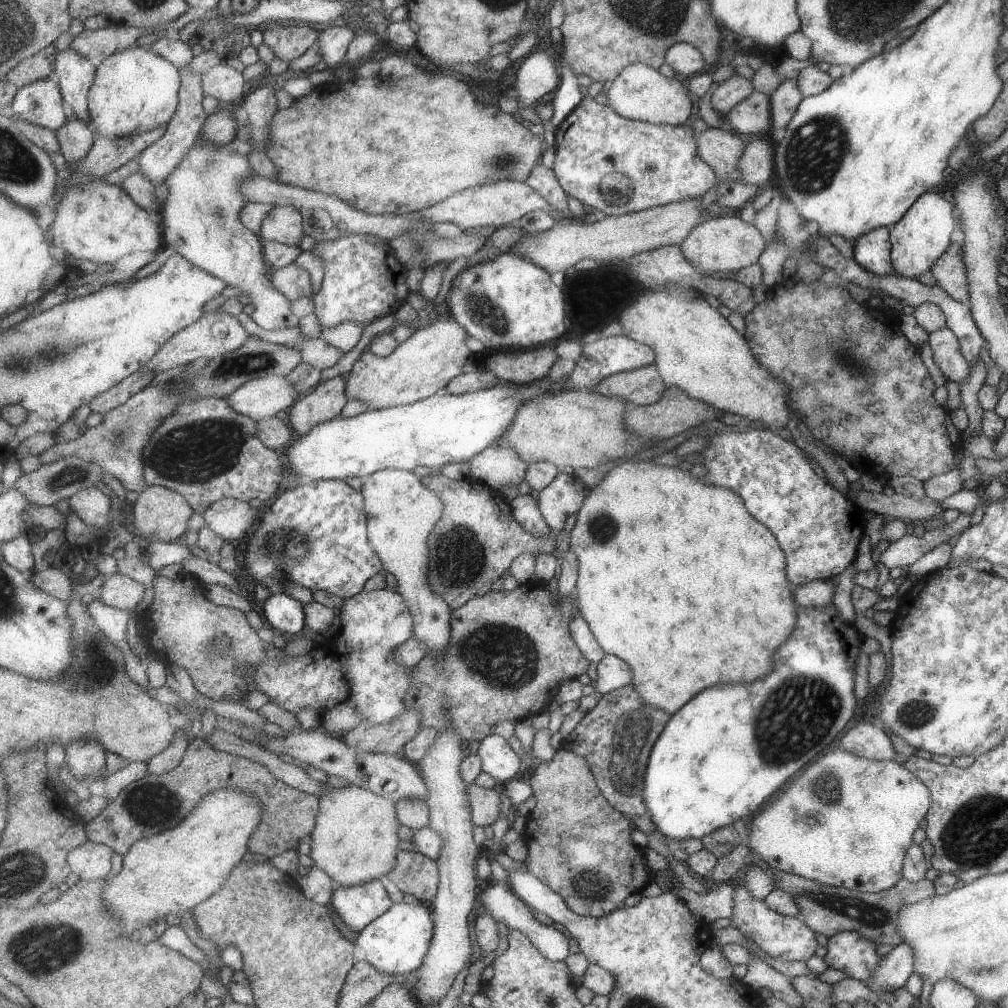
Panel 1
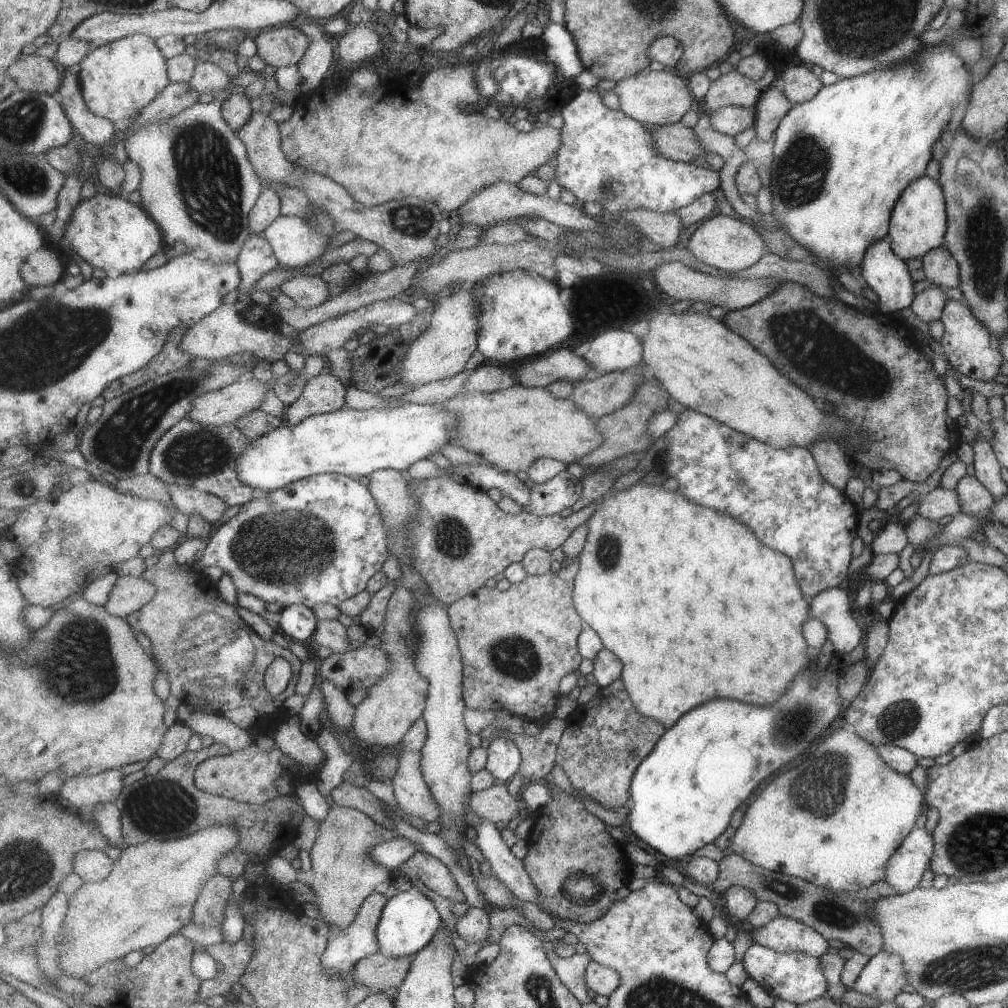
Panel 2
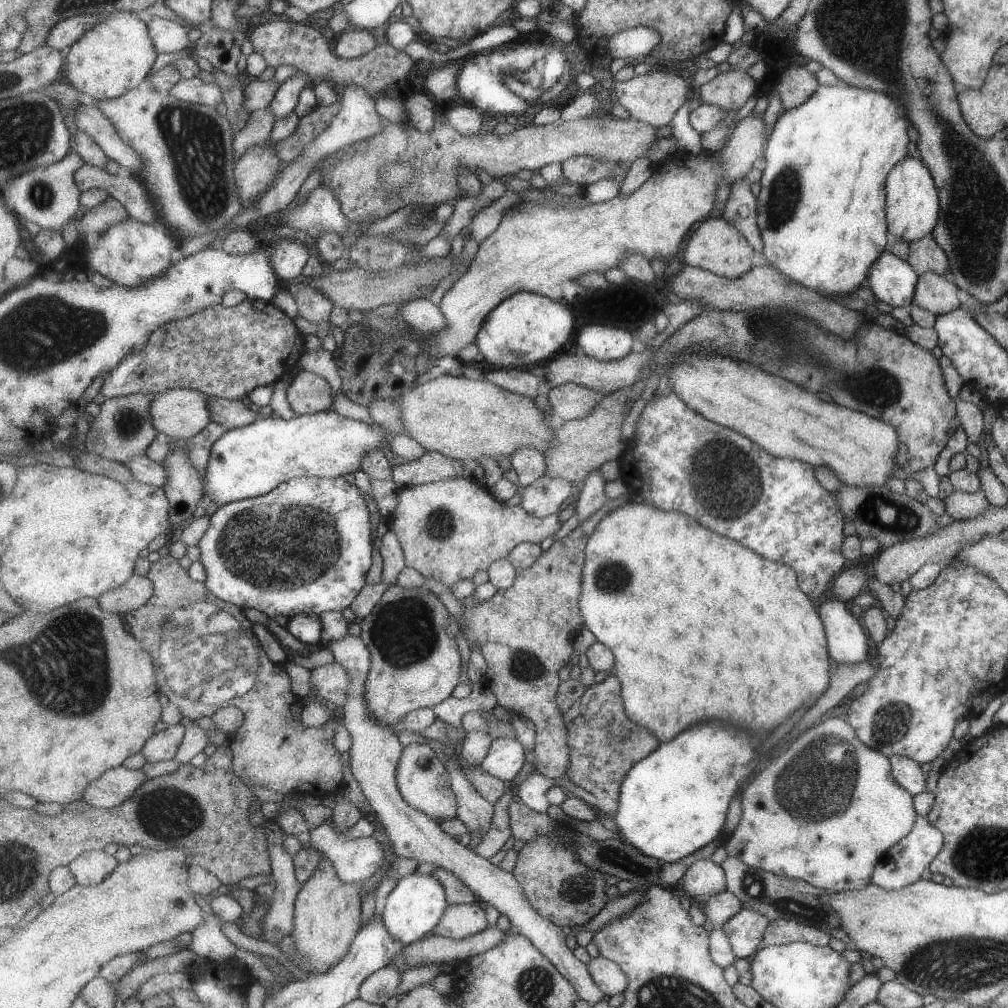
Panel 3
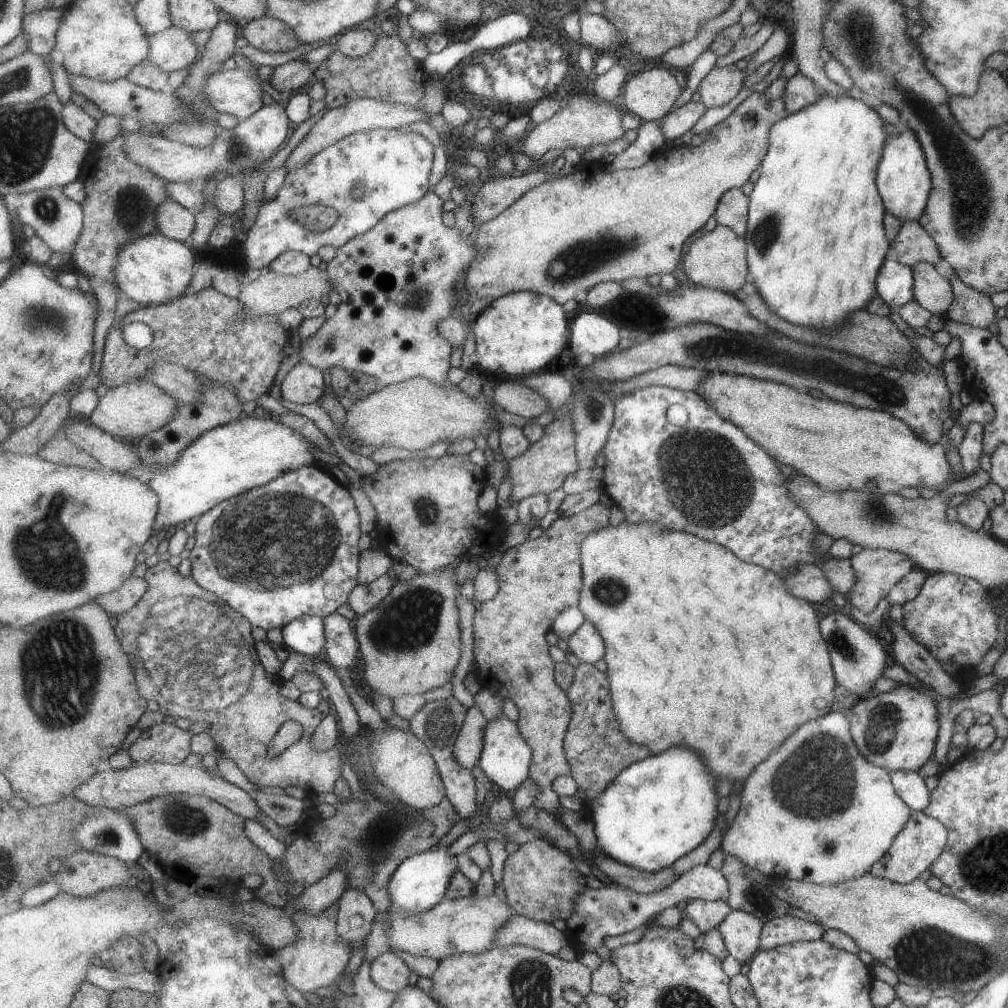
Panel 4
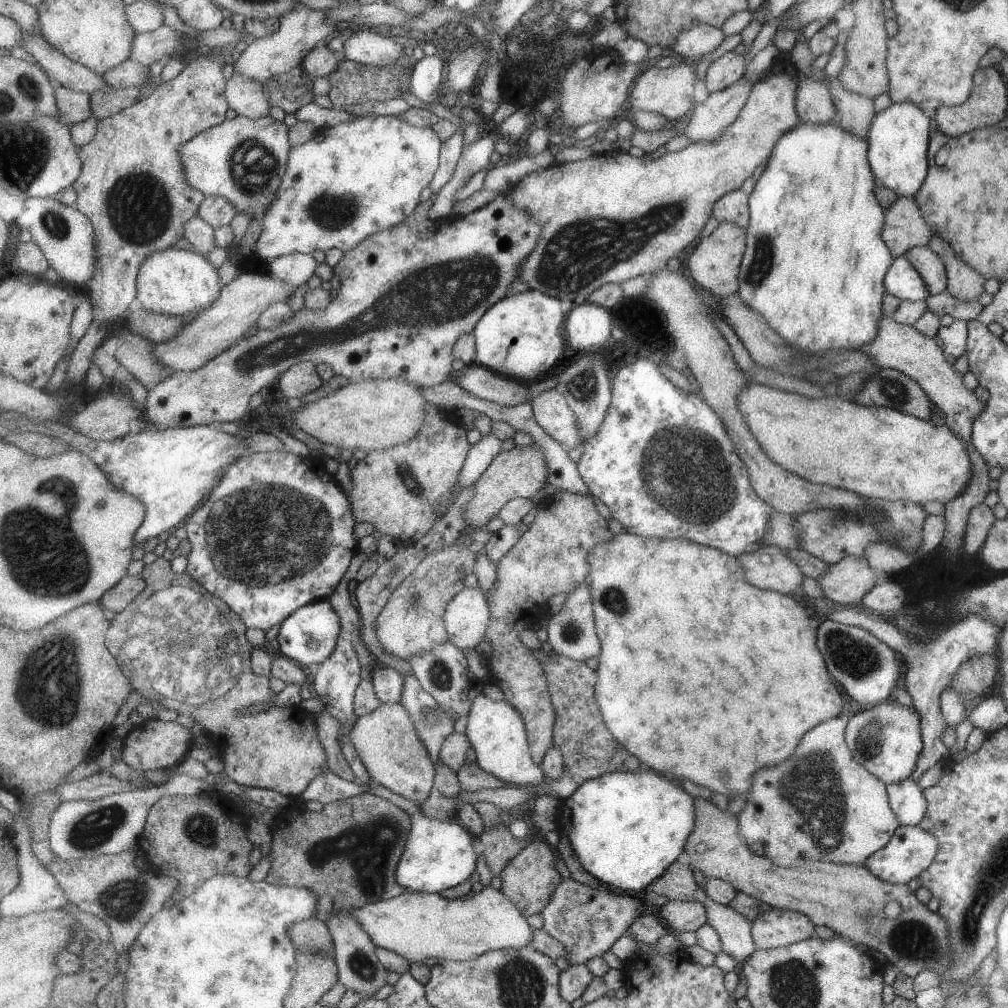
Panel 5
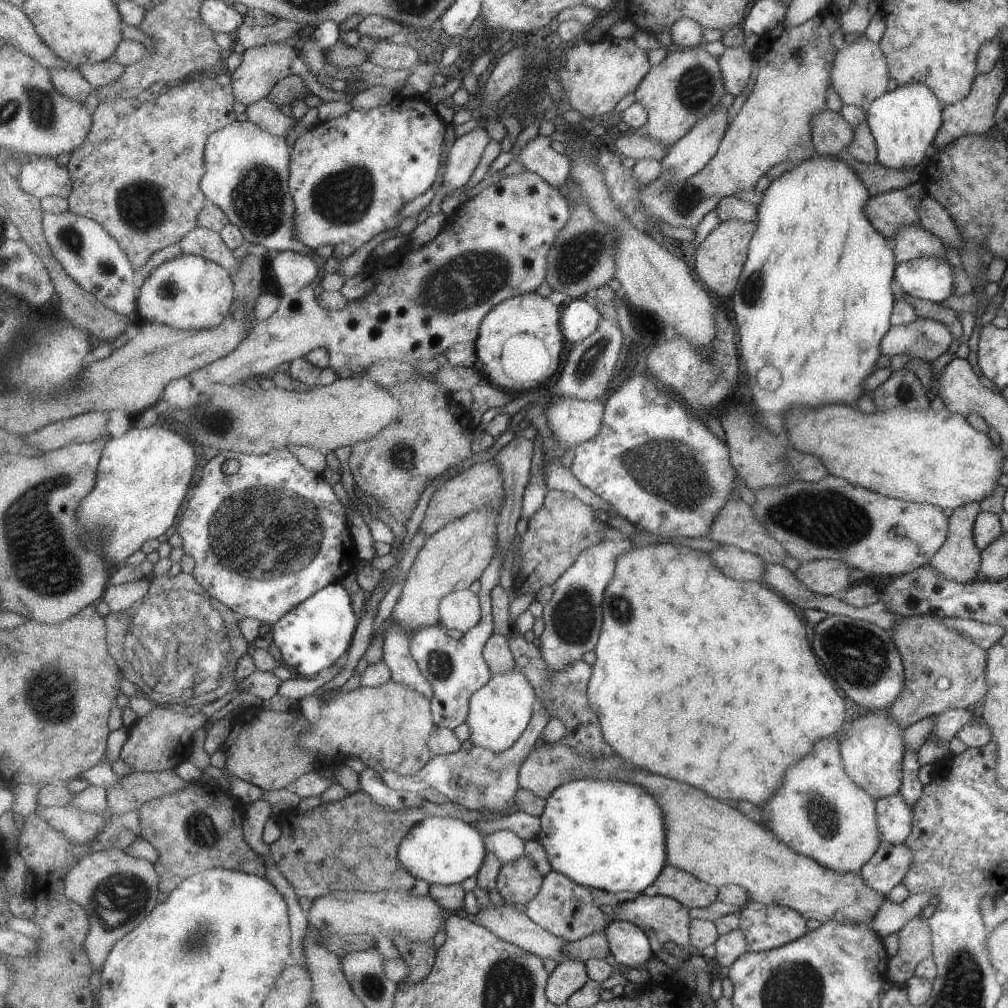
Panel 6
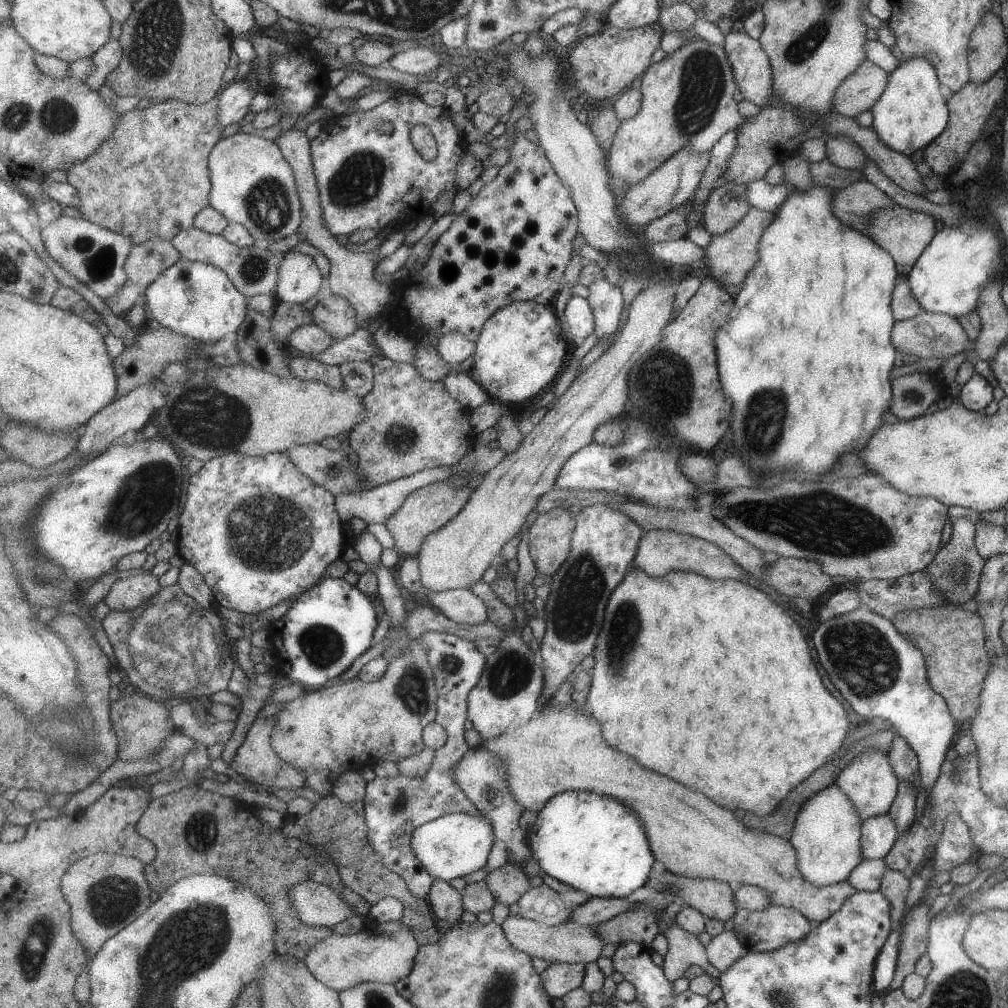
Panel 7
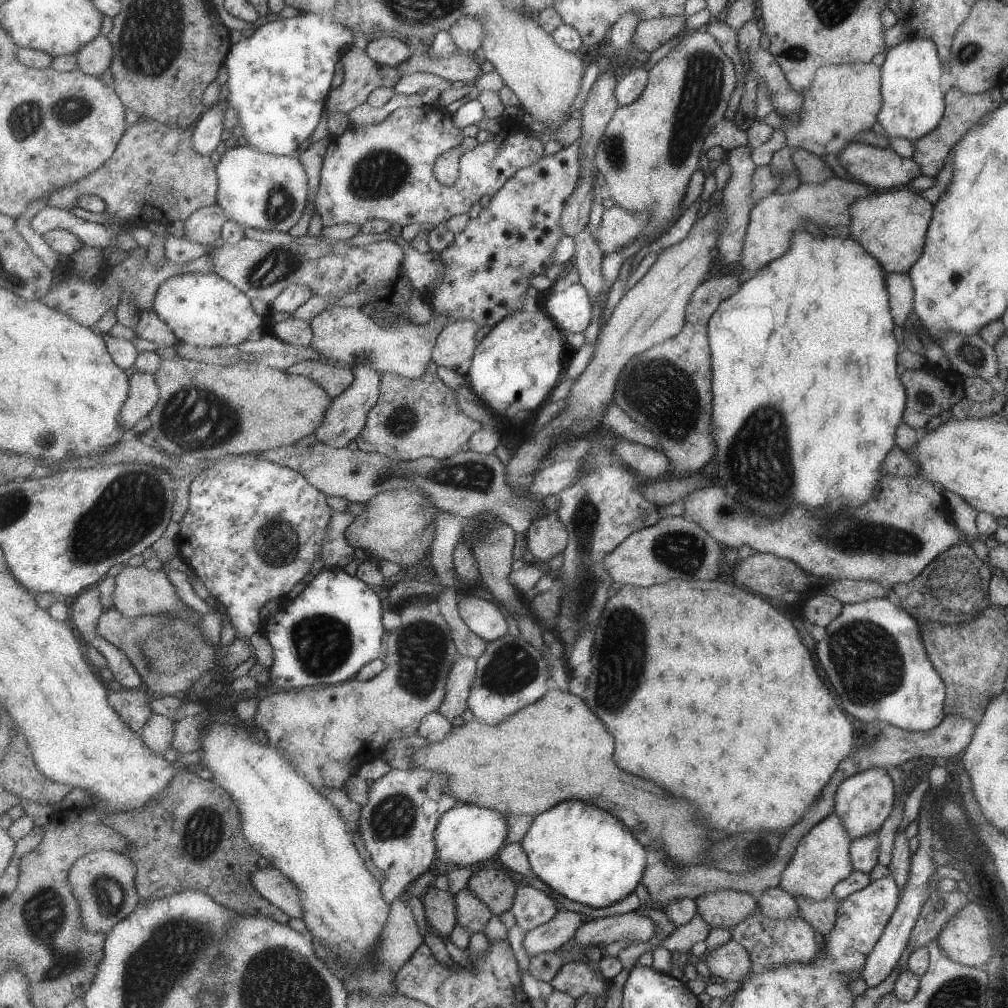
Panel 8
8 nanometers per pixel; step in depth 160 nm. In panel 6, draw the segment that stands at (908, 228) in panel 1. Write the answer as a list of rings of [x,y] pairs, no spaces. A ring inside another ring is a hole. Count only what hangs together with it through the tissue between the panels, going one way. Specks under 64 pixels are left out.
[[[907,83],[872,100],[865,110],[865,120],[874,138],[876,162],[888,169],[913,169],[930,152],[943,118],[936,96],[927,85]]]

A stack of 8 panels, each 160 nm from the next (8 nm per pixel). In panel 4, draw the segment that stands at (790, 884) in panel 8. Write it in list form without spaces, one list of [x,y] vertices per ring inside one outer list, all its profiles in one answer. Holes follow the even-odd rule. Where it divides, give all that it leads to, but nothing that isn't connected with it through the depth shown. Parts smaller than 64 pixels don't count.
[[[835,709],[833,712],[828,712],[827,715],[803,724],[793,736],[789,736],[789,740],[785,740],[785,744],[781,744],[781,748],[777,748],[777,752],[773,752],[773,756],[767,756],[765,762],[761,762],[761,764],[757,764],[757,768],[753,768],[753,772],[749,774],[749,778],[745,780],[745,786],[741,790],[740,807],[725,835],[722,836],[720,848],[724,855],[737,857],[746,867],[759,871],[768,879],[785,877],[813,883],[814,885],[832,885],[833,883],[859,878],[859,876],[868,872],[873,862],[879,860],[891,846],[893,837],[907,822],[911,809],[897,796],[890,779],[889,770],[871,764],[868,760],[865,760],[864,756],[861,756],[859,749],[852,740],[849,727],[848,719],[845,718],[844,713]]]

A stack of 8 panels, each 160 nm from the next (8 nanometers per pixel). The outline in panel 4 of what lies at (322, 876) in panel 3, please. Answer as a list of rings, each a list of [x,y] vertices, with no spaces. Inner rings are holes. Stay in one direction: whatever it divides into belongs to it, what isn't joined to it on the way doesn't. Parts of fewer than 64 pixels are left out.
[[[340,900],[329,908],[312,915],[307,911],[296,911],[292,916],[298,928],[299,938],[294,943],[279,949],[278,952],[283,962],[287,982],[301,994],[315,992],[323,987],[331,987],[344,974],[349,964],[352,948],[338,931],[339,902]]]

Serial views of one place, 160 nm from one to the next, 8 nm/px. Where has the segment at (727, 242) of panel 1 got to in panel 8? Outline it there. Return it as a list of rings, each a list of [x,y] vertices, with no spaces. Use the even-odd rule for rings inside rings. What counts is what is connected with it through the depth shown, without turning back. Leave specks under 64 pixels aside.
[[[833,176],[822,183],[800,182],[795,190],[786,193],[771,192],[761,196],[749,211],[738,263],[749,272],[759,271],[764,264],[783,255],[791,247],[792,234],[801,229],[822,230],[823,226],[829,226],[843,232],[850,223],[848,206],[869,192],[859,181]]]

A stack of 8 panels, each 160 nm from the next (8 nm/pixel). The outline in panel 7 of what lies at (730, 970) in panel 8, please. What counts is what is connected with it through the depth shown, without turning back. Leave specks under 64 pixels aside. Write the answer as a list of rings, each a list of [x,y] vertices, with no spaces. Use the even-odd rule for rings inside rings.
[[[732,930],[722,931],[721,934],[717,934],[707,944],[706,950],[708,960],[713,964],[716,974],[723,974],[745,952]]]

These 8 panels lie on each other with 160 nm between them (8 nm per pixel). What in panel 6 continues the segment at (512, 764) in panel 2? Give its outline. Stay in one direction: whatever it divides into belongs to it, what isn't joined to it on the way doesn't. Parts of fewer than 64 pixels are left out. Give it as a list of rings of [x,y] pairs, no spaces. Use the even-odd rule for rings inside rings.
[[[515,668],[494,677],[480,688],[470,700],[470,713],[466,723],[471,730],[471,743],[494,753],[509,750],[524,735],[538,706],[536,688],[521,670]]]

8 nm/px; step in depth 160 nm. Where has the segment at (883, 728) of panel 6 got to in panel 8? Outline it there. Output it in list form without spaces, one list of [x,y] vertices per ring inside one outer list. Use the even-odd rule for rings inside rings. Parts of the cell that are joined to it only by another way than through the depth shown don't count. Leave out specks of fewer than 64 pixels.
[[[871,767],[842,780],[834,794],[833,812],[843,821],[844,828],[852,839],[875,833],[891,812],[893,805],[893,785],[887,770]]]

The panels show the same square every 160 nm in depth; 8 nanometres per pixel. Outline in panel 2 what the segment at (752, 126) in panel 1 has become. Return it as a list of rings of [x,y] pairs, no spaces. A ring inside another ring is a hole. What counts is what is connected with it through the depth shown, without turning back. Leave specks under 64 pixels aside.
[[[721,107],[711,112],[710,120],[713,129],[733,137],[737,132],[751,128],[755,112],[753,108]]]

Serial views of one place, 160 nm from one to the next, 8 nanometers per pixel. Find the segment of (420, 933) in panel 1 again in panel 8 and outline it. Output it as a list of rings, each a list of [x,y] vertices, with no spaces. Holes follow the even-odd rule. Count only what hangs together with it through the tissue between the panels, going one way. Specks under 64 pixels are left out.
[[[467,803],[457,804],[446,812],[441,817],[437,828],[435,838],[438,860],[447,864],[455,864],[457,868],[498,858],[509,836],[506,814],[489,807]]]

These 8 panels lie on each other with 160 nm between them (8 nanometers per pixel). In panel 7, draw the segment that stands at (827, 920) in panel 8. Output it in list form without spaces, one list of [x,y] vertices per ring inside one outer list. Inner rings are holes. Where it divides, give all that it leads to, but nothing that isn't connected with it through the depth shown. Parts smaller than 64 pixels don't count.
[[[551,701],[548,705],[540,707],[537,714],[528,723],[517,725],[496,739],[484,740],[477,749],[487,749],[506,762],[510,791],[516,801],[524,806],[524,810],[534,813],[541,812],[541,809],[556,794],[572,790],[595,791],[625,801],[644,820],[656,859],[676,875],[694,879],[713,879],[732,887],[736,885],[759,886],[769,892],[769,896],[772,897],[772,905],[796,909],[807,921],[812,920],[818,923],[829,919],[836,911],[840,911],[844,900],[856,891],[845,881],[823,888],[817,888],[816,885],[806,881],[796,864],[796,851],[788,840],[771,836],[771,834],[751,832],[743,828],[743,824],[737,822],[729,810],[719,808],[703,792],[691,790],[667,776],[647,770],[645,766],[641,766],[637,758],[615,750],[605,740],[601,723],[593,714],[577,709],[573,702],[569,706],[561,707]]]

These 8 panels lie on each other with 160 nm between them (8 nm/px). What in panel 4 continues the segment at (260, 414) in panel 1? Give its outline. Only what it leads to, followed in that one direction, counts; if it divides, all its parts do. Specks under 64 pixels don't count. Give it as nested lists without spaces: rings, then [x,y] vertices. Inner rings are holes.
[[[137,379],[120,387],[108,389],[89,417],[96,427],[129,442],[131,438],[147,436],[169,424],[176,418],[179,406],[175,397],[160,389],[155,383]]]

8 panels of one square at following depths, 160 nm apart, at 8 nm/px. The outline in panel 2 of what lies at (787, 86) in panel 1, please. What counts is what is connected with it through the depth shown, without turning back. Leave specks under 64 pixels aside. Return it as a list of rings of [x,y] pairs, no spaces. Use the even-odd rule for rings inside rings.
[[[781,90],[761,91],[761,95],[754,106],[755,120],[751,126],[756,141],[766,141],[772,138],[777,125],[786,112],[793,106]]]

